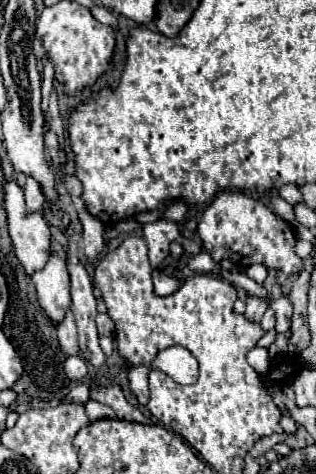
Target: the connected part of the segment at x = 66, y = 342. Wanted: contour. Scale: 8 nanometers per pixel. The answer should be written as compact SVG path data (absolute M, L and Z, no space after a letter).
M67 311L65 321L59 325L59 329L57 329L57 339L59 339L59 345L61 345L63 353L65 353L65 357L79 355L77 329L75 329L75 321L73 321L73 313L71 313L71 311Z

